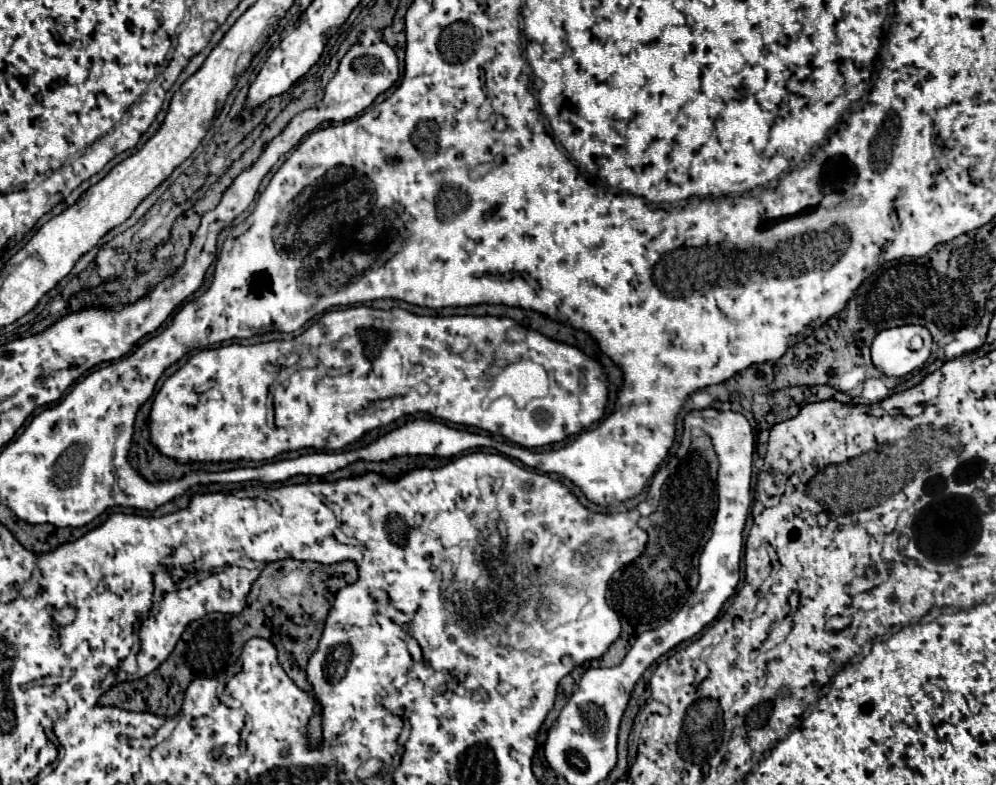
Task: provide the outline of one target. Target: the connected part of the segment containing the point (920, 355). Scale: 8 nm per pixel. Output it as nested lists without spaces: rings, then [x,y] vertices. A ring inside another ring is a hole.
[[[923,326],[883,330],[871,346],[873,366],[889,378],[901,378],[921,368],[931,354],[931,334]]]

